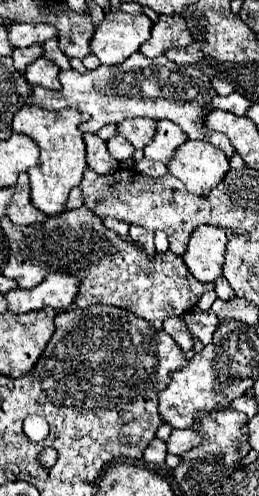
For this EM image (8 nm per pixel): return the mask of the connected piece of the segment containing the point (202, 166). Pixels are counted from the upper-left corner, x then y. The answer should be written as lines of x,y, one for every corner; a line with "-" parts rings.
187,140
175,158
167,164
185,188
195,196
207,196
229,172
229,162
223,150
205,140

